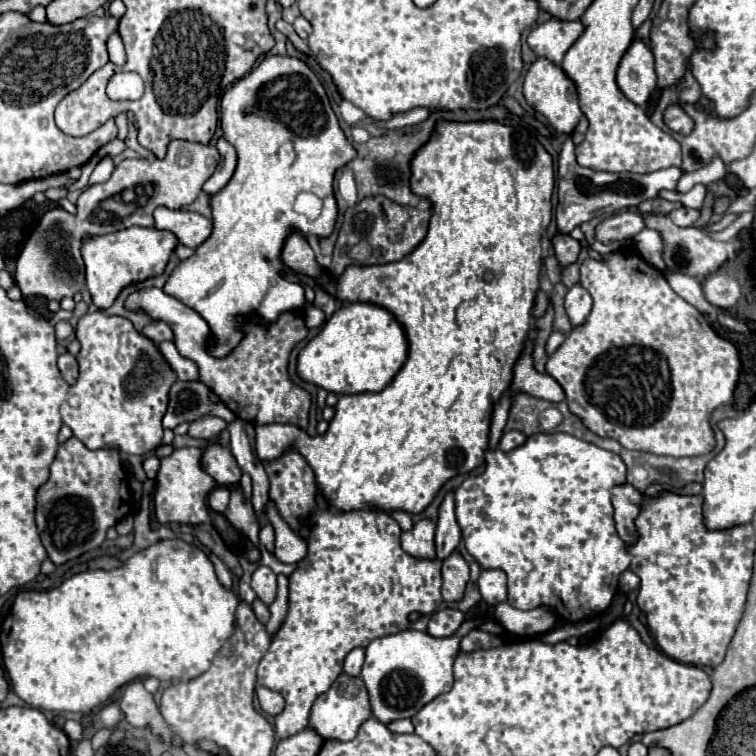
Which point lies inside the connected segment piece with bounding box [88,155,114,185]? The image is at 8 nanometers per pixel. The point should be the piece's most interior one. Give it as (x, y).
(105, 167)

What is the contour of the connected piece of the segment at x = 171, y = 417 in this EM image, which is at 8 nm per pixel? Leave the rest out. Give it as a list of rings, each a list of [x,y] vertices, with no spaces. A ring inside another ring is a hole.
[[[202,381],[174,383],[170,391],[170,405],[168,405],[166,417],[162,419],[164,429],[174,429],[178,423],[184,423],[184,421],[192,423],[194,419],[200,419],[204,415],[216,415],[226,423],[232,423],[236,415],[224,403],[210,405],[208,393],[210,389]]]

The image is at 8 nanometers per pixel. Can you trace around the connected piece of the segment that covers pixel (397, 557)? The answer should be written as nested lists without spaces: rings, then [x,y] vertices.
[[[288,449],[278,459],[262,461],[268,479],[270,479],[270,499],[274,501],[282,519],[290,525],[292,531],[300,533],[306,541],[308,555],[296,563],[296,569],[288,577],[290,589],[290,609],[286,621],[274,633],[272,645],[262,657],[258,665],[258,685],[264,685],[272,691],[278,691],[286,699],[284,711],[276,717],[276,735],[286,739],[310,723],[310,709],[318,695],[326,693],[336,677],[342,673],[344,657],[356,649],[366,647],[370,641],[392,635],[408,629],[410,615],[430,615],[440,603],[440,585],[442,575],[440,559],[416,559],[410,557],[400,547],[400,525],[384,511],[332,511],[328,507],[320,507],[316,501],[316,477],[306,459],[296,451]]]

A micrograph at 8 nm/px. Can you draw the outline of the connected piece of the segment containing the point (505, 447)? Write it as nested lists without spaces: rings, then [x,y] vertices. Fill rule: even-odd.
[[[508,431],[508,433],[502,435],[498,447],[500,447],[504,453],[508,453],[508,451],[516,449],[518,445],[522,445],[524,441],[526,441],[526,435],[524,435],[522,431]]]

